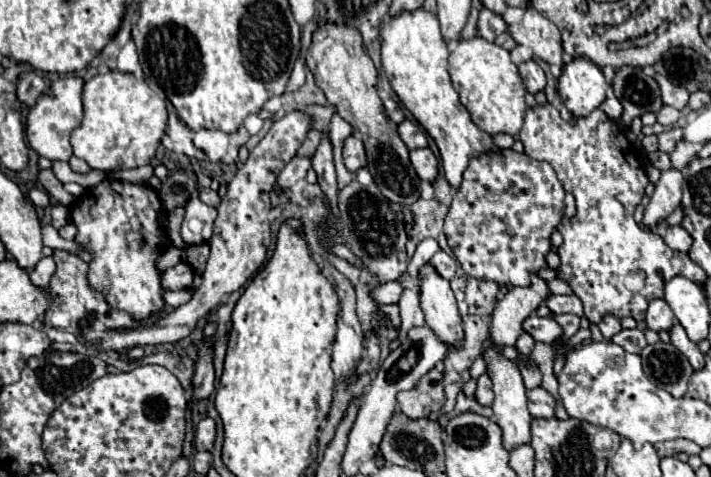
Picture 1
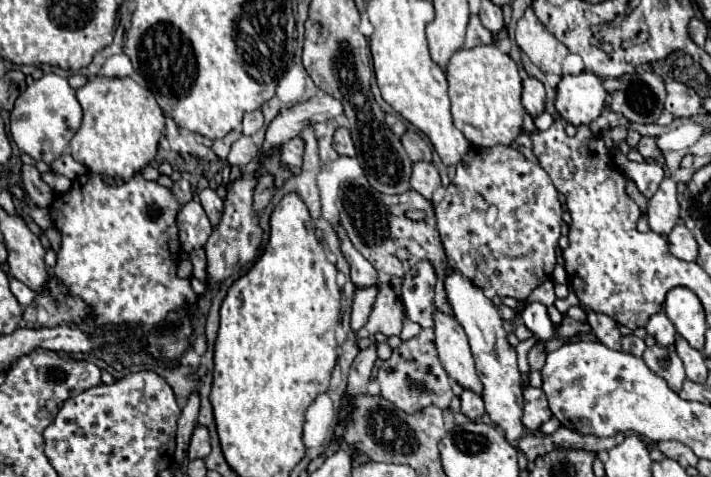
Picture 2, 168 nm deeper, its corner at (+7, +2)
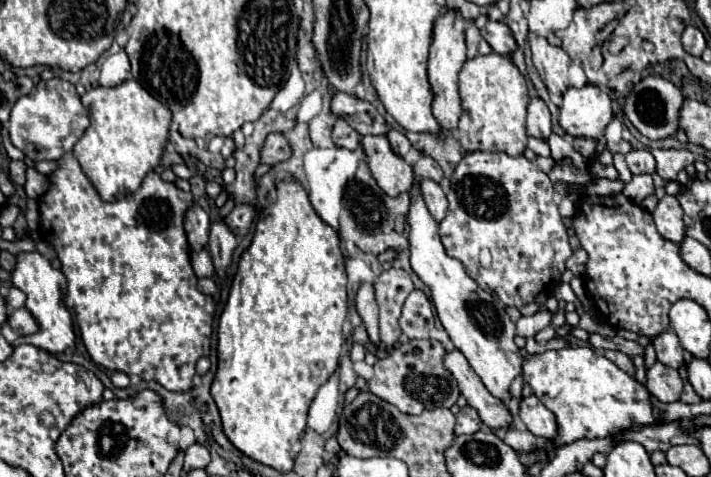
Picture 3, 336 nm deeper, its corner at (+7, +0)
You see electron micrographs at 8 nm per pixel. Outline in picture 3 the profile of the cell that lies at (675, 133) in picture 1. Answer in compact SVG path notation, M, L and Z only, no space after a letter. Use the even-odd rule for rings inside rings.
M633 149L633 151L629 151L625 155L625 163L627 163L627 167L629 167L629 171L633 175L641 175L641 173L651 175L655 171L655 159L653 159L653 155L649 151Z

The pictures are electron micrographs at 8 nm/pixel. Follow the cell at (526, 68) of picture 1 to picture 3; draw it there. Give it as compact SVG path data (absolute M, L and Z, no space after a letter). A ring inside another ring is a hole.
M539 97L531 99L527 107L527 135L537 139L549 139L551 135L551 113Z

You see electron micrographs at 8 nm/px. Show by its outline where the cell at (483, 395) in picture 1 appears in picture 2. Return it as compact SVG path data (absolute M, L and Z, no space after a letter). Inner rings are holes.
M463 391L461 393L461 411L469 417L469 419L479 419L485 413L485 405L481 395L475 395L475 391Z

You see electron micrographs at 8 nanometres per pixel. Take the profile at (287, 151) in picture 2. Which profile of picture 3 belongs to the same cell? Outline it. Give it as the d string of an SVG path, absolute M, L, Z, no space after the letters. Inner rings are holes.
M271 133L267 137L267 141L263 143L261 149L261 163L267 165L275 165L279 161L285 161L287 157L291 157L291 147L285 141L285 137L281 133Z

